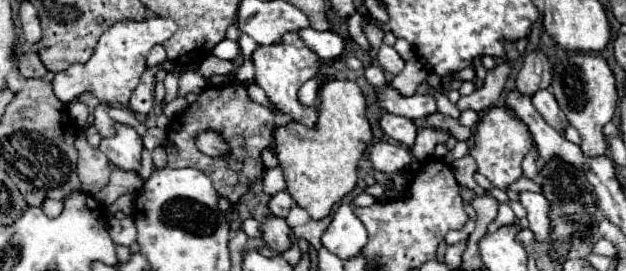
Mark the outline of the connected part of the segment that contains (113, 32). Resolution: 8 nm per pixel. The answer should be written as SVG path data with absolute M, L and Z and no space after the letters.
M151 17L151 19L123 19L117 21L113 27L109 27L97 45L95 55L87 63L71 65L69 69L61 71L53 79L53 91L57 99L63 103L71 103L81 93L93 93L99 101L105 101L109 105L127 105L131 93L139 85L141 73L147 69L145 59L151 51L151 47L163 43L173 35L173 19L169 17Z

